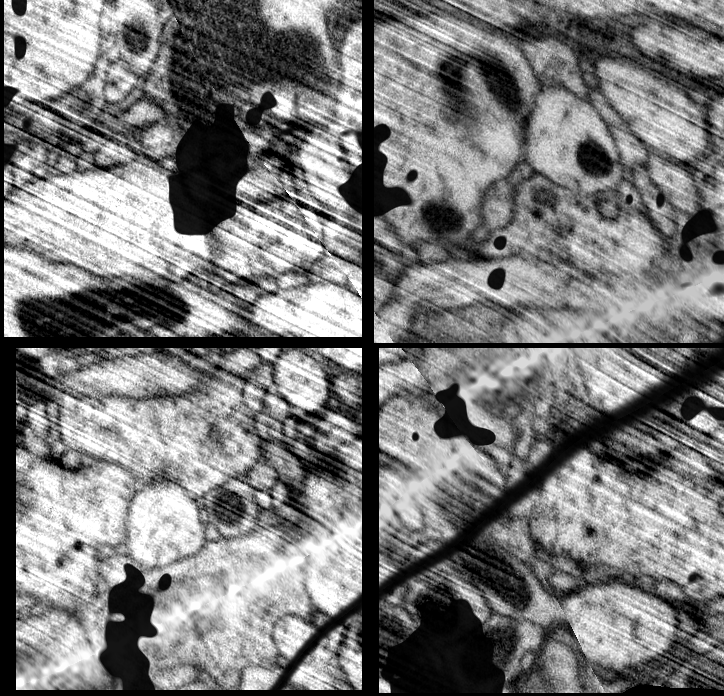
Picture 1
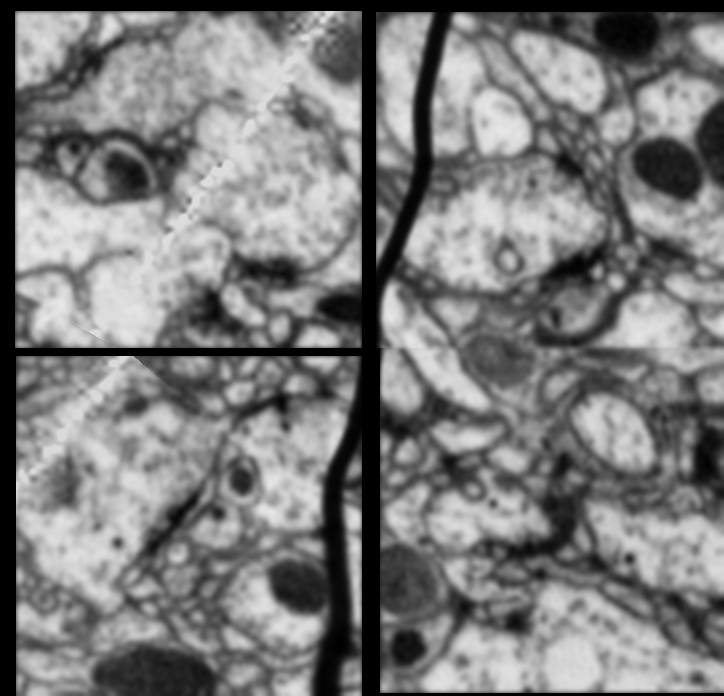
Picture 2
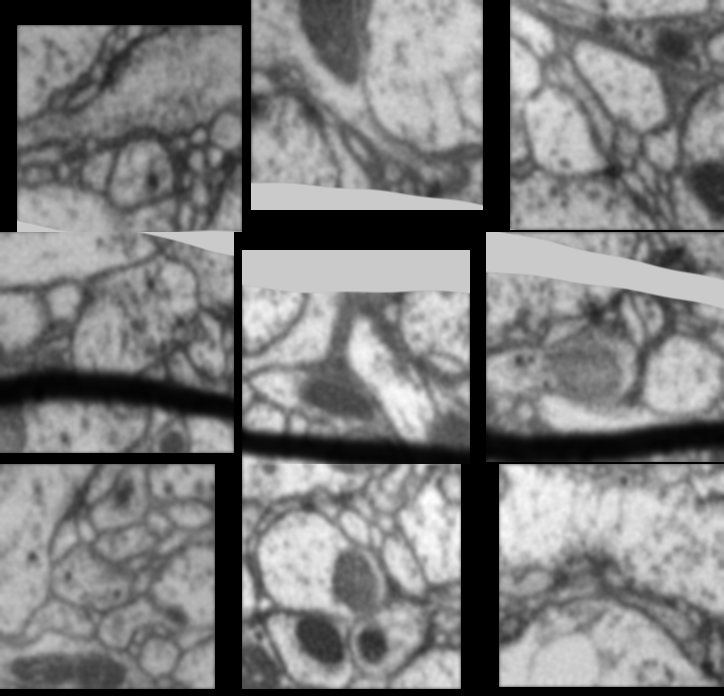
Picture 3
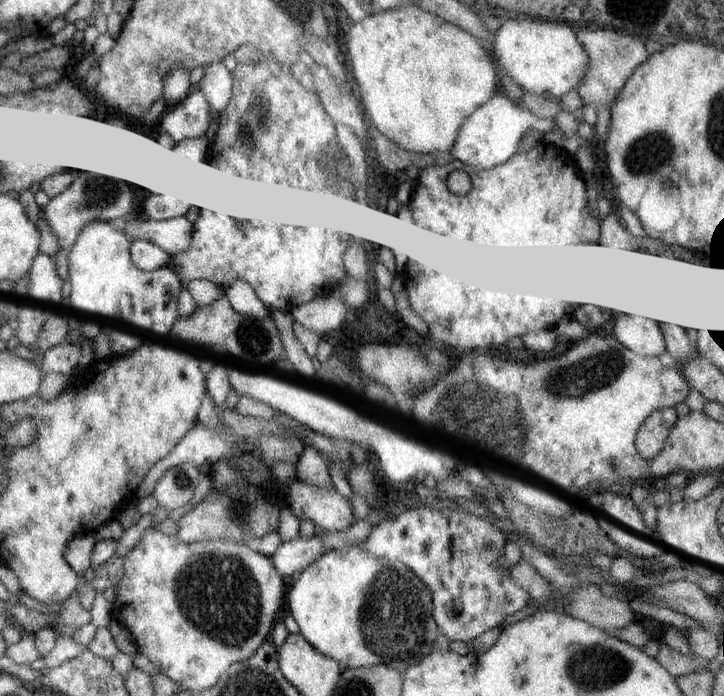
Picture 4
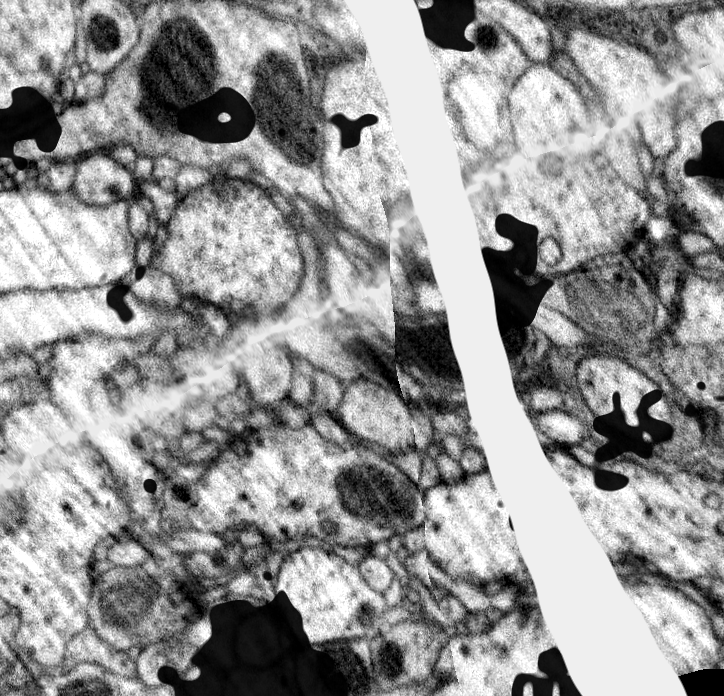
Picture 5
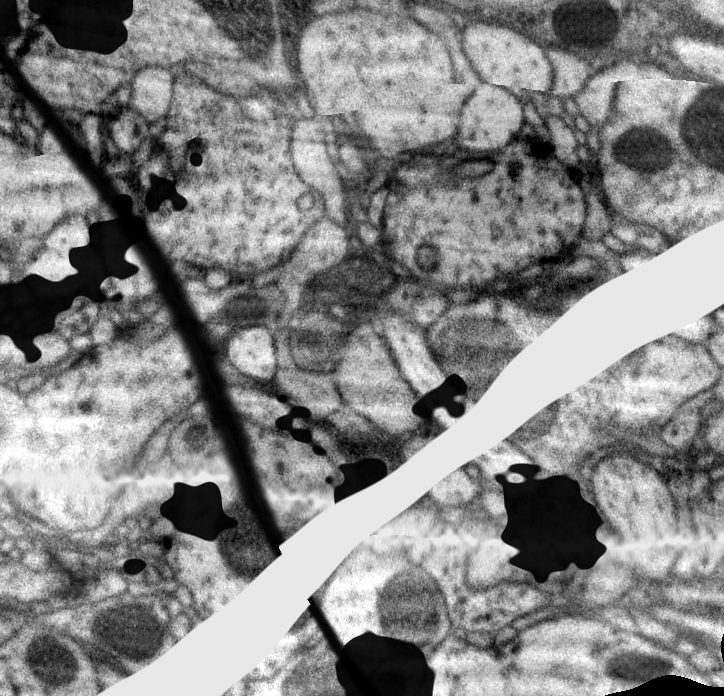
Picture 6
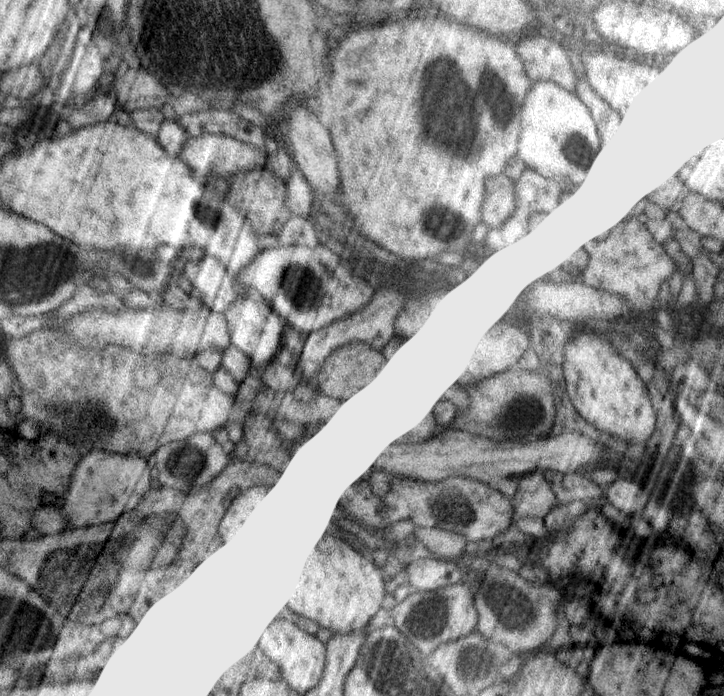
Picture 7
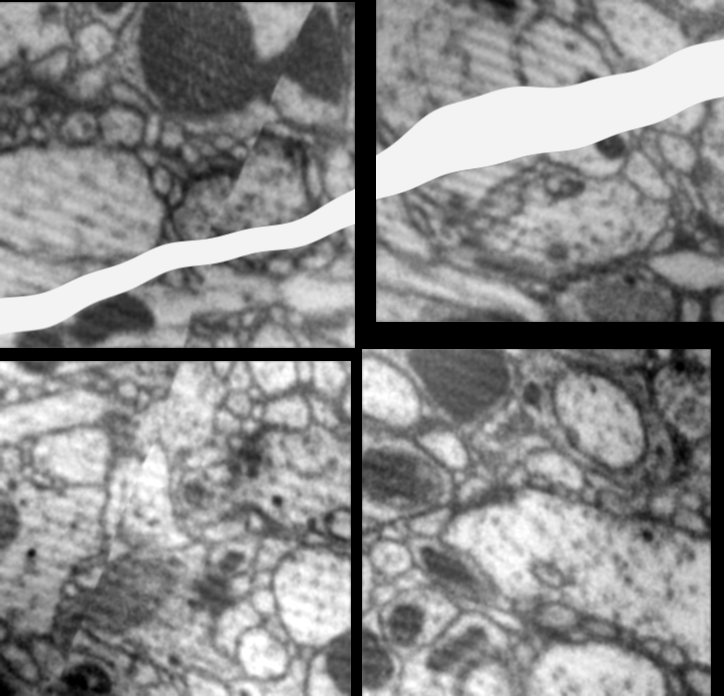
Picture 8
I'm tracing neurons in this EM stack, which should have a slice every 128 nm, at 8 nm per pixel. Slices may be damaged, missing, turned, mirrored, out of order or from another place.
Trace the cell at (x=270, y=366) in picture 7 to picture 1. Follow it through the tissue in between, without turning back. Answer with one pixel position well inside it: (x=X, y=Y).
(x=337, y=428)

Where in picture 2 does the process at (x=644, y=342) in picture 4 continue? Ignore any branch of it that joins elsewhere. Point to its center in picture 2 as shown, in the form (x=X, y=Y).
(x=682, y=285)

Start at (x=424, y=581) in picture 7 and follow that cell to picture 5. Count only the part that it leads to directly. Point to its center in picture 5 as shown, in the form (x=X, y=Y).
(x=379, y=576)

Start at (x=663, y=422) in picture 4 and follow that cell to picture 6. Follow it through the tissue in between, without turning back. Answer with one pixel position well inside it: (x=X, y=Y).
(x=677, y=432)

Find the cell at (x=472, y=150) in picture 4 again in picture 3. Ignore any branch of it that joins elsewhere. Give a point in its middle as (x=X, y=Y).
(x=559, y=132)

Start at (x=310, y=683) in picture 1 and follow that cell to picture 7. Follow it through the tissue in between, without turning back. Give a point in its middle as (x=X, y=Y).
(x=341, y=654)

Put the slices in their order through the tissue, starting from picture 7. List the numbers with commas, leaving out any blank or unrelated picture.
7, 1, 8, 5, 3, 2, 6, 4

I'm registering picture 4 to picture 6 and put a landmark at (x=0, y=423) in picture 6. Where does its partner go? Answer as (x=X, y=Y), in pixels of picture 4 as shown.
(x=0, y=467)

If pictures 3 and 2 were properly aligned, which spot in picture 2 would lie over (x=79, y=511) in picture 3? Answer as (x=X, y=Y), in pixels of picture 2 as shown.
(x=163, y=539)

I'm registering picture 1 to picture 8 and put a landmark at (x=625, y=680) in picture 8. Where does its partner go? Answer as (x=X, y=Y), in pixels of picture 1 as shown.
(x=625, y=618)

